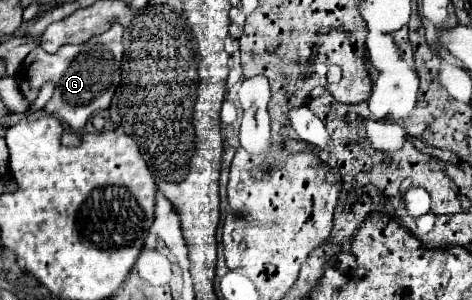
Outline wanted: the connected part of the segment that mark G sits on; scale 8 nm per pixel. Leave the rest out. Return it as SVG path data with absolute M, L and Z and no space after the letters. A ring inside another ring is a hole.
M116 24L108 32L90 38L80 46L62 46L58 52L48 54L42 48L34 48L22 62L16 72L16 82L24 98L34 104L40 88L46 82L54 84L52 98L44 104L44 112L60 118L72 130L82 130L86 122L98 112L106 110L112 102L112 96L120 84L120 66L122 66L122 26Z

